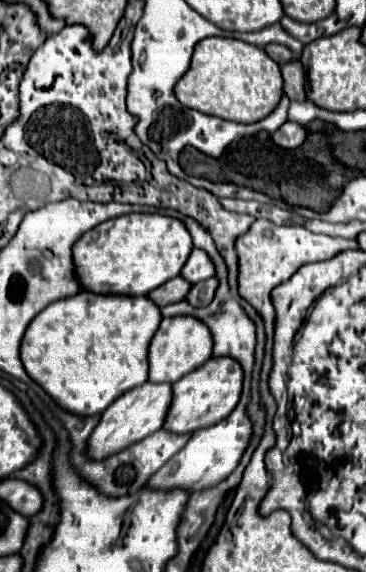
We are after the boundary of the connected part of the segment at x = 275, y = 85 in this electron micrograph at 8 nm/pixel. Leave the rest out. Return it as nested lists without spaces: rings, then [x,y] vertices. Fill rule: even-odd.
[[[209,37],[195,47],[191,67],[175,85],[175,95],[185,107],[201,113],[237,123],[255,123],[273,113],[283,95],[291,101],[307,101],[305,71],[299,61],[285,63],[279,69],[279,65],[257,45],[229,37]]]

